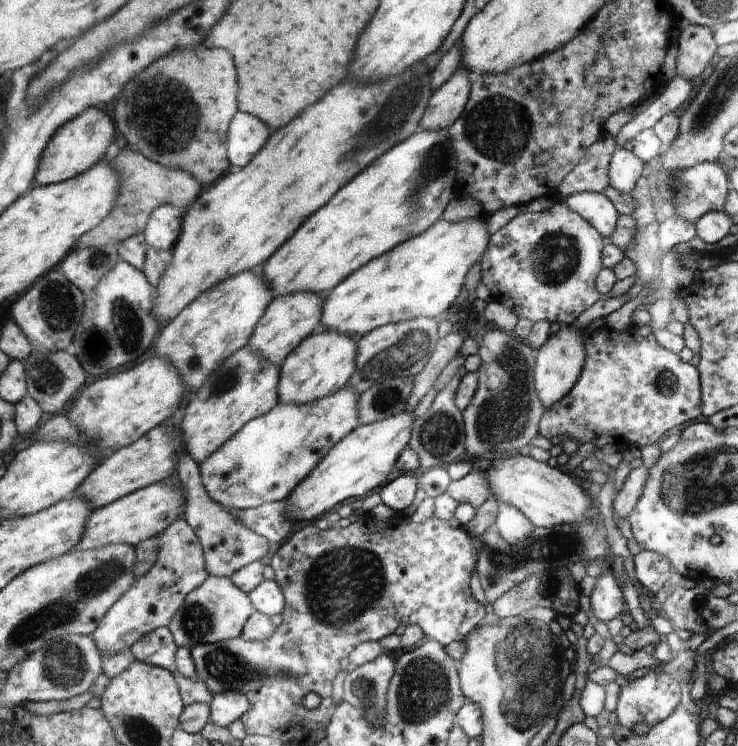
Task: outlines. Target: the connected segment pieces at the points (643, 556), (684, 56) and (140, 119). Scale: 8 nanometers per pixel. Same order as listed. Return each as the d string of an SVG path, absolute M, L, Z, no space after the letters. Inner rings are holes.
M642 550L640 554L634 556L634 564L636 564L636 585L644 586L648 591L657 593L664 586L664 582L670 576L670 562L666 556L656 554L656 552L648 552Z
M684 26L680 34L680 74L684 78L696 78L704 72L716 54L716 42L712 32L702 26Z
M203 42L188 48L177 49L174 53L168 54L168 57L158 58L152 62L146 69L136 74L131 82L132 84L128 84L128 90L124 90L124 106L120 102L120 97L116 98L117 104L114 106L116 128L120 134L128 140L128 144L136 146L140 154L148 154L148 158L152 158L154 162L160 162L162 166L174 170L182 168L204 184L214 184L226 174L230 166L228 158L234 166L240 166L240 168L246 166L270 138L267 124L262 124L256 116L236 112L238 110L236 68L234 68L232 56L226 50L208 50Z

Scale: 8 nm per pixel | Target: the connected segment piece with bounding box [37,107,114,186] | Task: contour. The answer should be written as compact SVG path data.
M97 107L87 109L86 112L64 125L52 138L51 145L44 151L40 162L37 181L44 186L55 185L76 178L84 170L87 172L104 156L108 144L112 142L112 136L114 136L112 120Z

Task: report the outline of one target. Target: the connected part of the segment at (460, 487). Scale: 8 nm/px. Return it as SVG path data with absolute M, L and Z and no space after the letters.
M476 466L462 479L451 480L447 493L457 503L466 502L466 504L472 504L472 506L478 508L492 495L492 488L484 467Z

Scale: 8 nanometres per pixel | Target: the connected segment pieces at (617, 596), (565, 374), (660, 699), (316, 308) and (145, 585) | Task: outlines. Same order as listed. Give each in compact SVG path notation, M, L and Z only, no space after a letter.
M610 568L596 580L596 588L592 592L592 608L598 616L596 624L599 627L610 623L624 610L623 593L618 586L620 582L616 582Z
M562 326L556 334L551 334L544 346L540 348L539 357L536 358L536 390L544 406L562 400L578 384L586 364L586 348L581 333L576 332L572 326Z
M650 670L640 679L631 679L620 687L620 698L614 714L618 715L618 723L632 730L639 722L644 722L652 727L668 719L680 705L681 688L679 684L666 674Z
M299 292L272 299L271 304L267 306L267 310L263 314L262 320L259 321L258 328L255 329L254 336L251 337L249 345L260 351L260 354L264 355L268 362L281 367L288 354L304 338L310 336L318 323L323 320L323 306L325 304L326 299L313 292Z
M183 518L173 522L158 538L159 557L155 565L148 574L144 574L140 580L135 580L131 588L111 606L99 628L90 635L95 639L102 655L131 650L140 638L152 630L170 625L183 601L210 576L202 541Z

